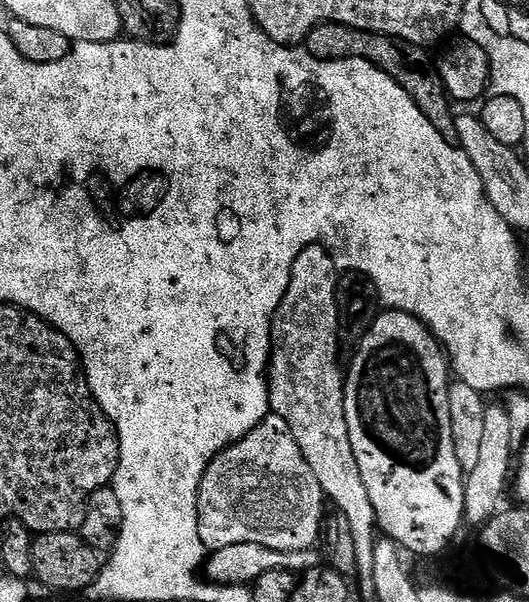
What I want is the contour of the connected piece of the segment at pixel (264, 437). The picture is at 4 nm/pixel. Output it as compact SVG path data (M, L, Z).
M269 413L246 436L242 436L232 446L227 446L206 468L206 472L200 481L200 495L198 496L198 536L202 544L209 551L230 548L230 544L260 544L262 548L272 548L278 552L298 552L299 550L311 550L321 541L322 527L326 517L326 499L322 492L322 484L318 484L314 472L310 472L310 464L306 464L306 456L302 456L302 448L294 440L290 432L290 424L282 420L277 414Z

